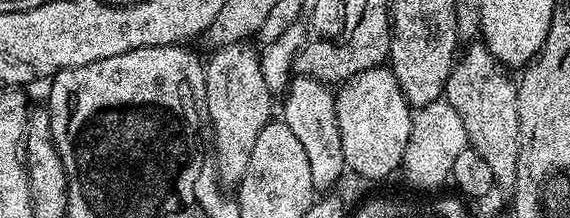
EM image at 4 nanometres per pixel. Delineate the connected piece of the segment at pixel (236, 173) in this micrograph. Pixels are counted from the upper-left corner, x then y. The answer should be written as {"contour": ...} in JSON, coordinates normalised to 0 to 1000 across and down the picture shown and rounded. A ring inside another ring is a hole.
{"contour":[[[433,188],[412,193],[402,211],[388,211],[384,220],[374,225],[370,239],[372,271],[363,271],[358,312],[358,399],[361,404],[361,440],[358,445],[358,482],[361,491],[361,541],[368,564],[368,651],[379,665],[379,780],[377,794],[382,803],[384,830],[391,839],[395,858],[407,853],[412,858],[425,826],[425,807],[432,789],[432,771],[439,752],[439,697],[446,697],[446,656],[453,647],[453,606],[460,606],[460,587],[465,569],[474,555],[479,537],[477,523],[477,450],[481,450],[481,417],[475,413],[467,385],[467,362],[460,339],[460,312],[456,307],[456,248],[453,243],[451,216],[447,206],[439,206]]]}

